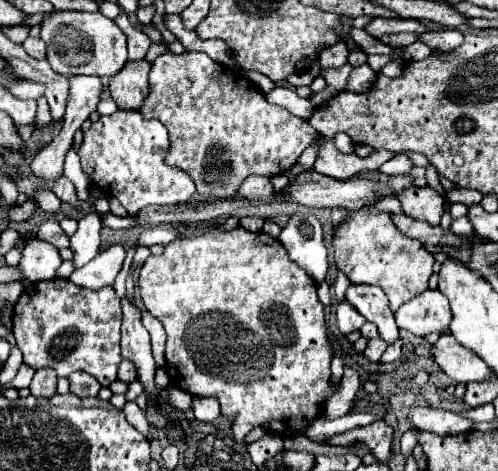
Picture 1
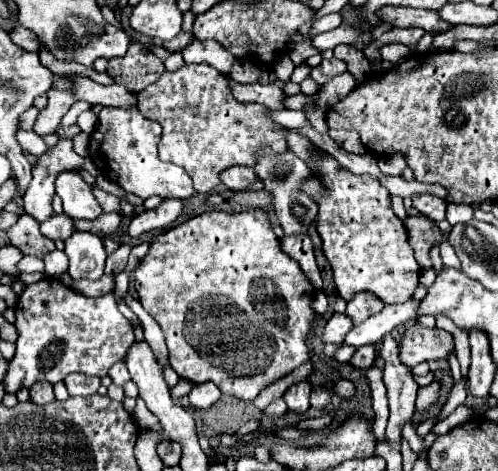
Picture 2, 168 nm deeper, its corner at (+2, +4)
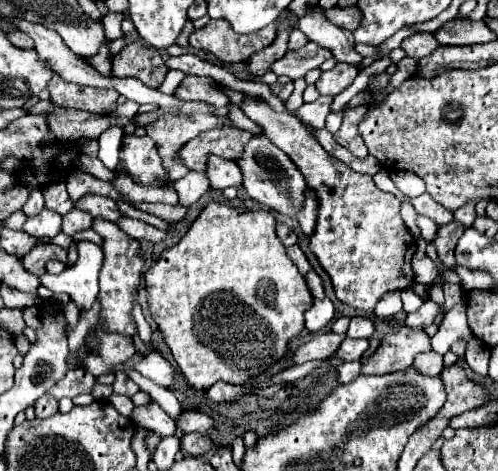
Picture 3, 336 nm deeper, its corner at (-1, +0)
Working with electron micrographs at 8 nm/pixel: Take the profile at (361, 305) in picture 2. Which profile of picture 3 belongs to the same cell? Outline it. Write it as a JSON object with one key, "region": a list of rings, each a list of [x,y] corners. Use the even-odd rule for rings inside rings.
{"region":[[[353,317],[351,323],[349,323],[349,329],[347,329],[347,337],[365,339],[365,337],[369,337],[373,331],[375,331],[375,327],[373,327],[373,323],[371,323],[367,317]]]}

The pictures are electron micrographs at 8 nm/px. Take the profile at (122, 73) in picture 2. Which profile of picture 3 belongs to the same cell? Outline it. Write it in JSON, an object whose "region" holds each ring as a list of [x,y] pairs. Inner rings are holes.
{"region":[[[127,43],[113,57],[115,77],[135,77],[147,87],[159,87],[167,75],[167,65],[157,49],[149,49],[143,43]]]}

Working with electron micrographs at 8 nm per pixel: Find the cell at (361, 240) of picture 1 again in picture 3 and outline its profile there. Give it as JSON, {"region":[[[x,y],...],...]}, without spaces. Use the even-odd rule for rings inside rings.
{"region":[[[243,93],[243,103],[241,103],[243,113],[257,123],[263,133],[271,139],[273,145],[277,145],[281,151],[285,151],[291,161],[299,167],[299,171],[305,175],[307,185],[317,193],[319,197],[319,219],[317,219],[317,229],[309,241],[311,251],[315,253],[317,261],[321,267],[327,271],[331,277],[335,295],[341,303],[351,305],[361,311],[373,311],[377,301],[389,293],[389,291],[403,291],[413,283],[413,271],[411,271],[411,259],[417,249],[413,235],[405,227],[401,215],[399,215],[399,199],[391,193],[381,191],[369,175],[361,175],[341,163],[339,159],[331,157],[311,135],[309,131],[301,125],[297,117],[291,113],[277,113],[271,109],[271,105],[263,99],[257,99],[257,95],[247,95]]]}

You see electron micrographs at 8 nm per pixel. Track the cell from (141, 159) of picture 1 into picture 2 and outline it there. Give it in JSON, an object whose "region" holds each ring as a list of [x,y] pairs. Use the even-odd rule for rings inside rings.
{"region":[[[102,107],[98,113],[98,127],[90,135],[90,159],[100,169],[100,173],[118,183],[124,191],[134,193],[142,199],[152,195],[172,197],[172,199],[190,199],[196,191],[190,183],[190,175],[182,167],[162,163],[156,153],[156,145],[160,143],[162,127],[156,121],[142,117],[136,107],[120,109],[120,107]]]}

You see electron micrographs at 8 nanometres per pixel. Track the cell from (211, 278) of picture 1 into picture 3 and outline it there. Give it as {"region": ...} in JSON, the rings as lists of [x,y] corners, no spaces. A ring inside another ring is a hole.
{"region":[[[211,201],[209,205],[205,205],[205,209],[193,221],[193,225],[185,233],[185,237],[175,247],[163,251],[161,259],[145,275],[145,285],[147,285],[147,293],[149,293],[153,319],[159,325],[159,331],[161,331],[173,359],[177,361],[179,371],[183,373],[185,381],[191,383],[199,391],[207,391],[217,381],[225,381],[225,383],[231,383],[231,385],[243,385],[247,381],[247,367],[255,367],[255,369],[263,371],[263,369],[269,367],[267,361],[279,361],[287,351],[287,343],[303,331],[303,323],[305,323],[303,313],[313,305],[313,295],[309,293],[303,275],[297,271],[293,261],[287,257],[285,245],[275,235],[275,215],[271,211],[237,213],[235,207],[229,207],[229,205],[223,205],[223,203],[217,203],[217,201]]]}

